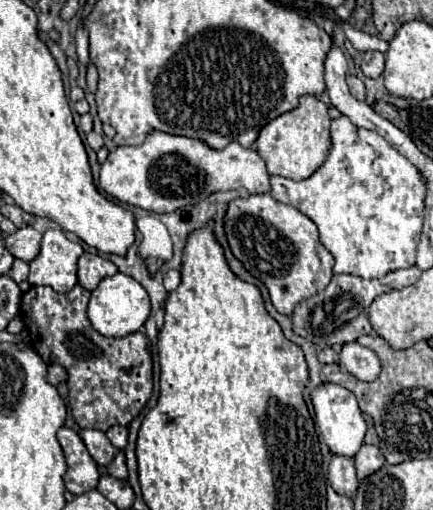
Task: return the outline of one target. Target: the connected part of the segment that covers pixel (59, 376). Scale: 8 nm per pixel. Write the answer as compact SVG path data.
M57 363L49 365L49 375L47 375L49 383L53 383L53 385L65 383L65 381L67 381L67 377L69 377L69 373L65 371L65 367L61 367L61 365L57 365Z

